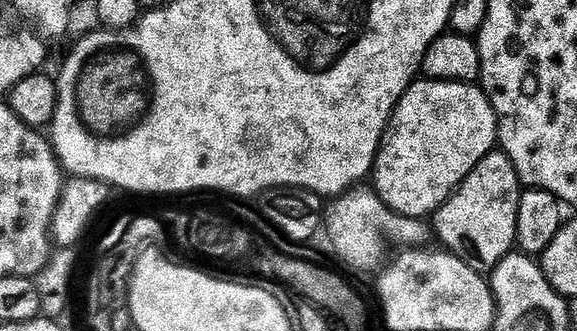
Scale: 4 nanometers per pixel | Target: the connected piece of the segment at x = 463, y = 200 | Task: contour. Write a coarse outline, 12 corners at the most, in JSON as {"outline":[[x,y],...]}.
{"outline":[[495,150],[433,213],[445,251],[490,274],[524,191]]}

